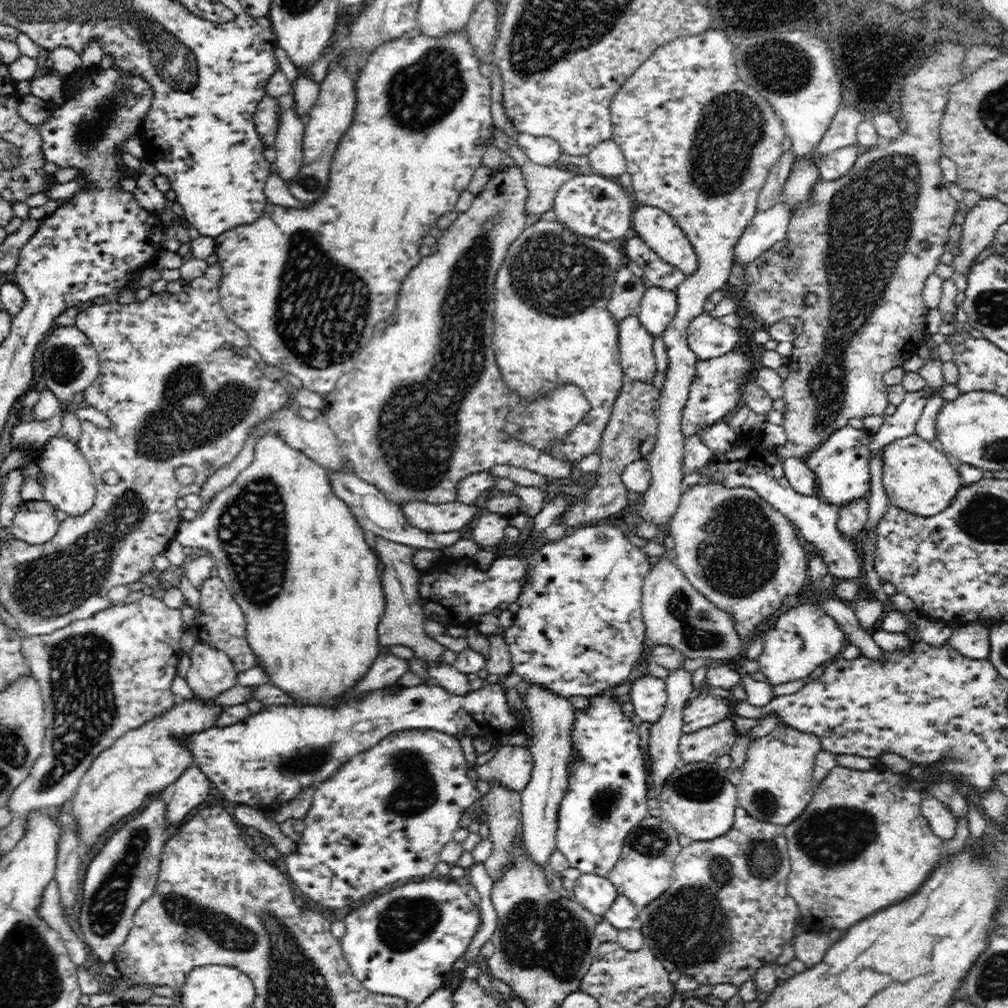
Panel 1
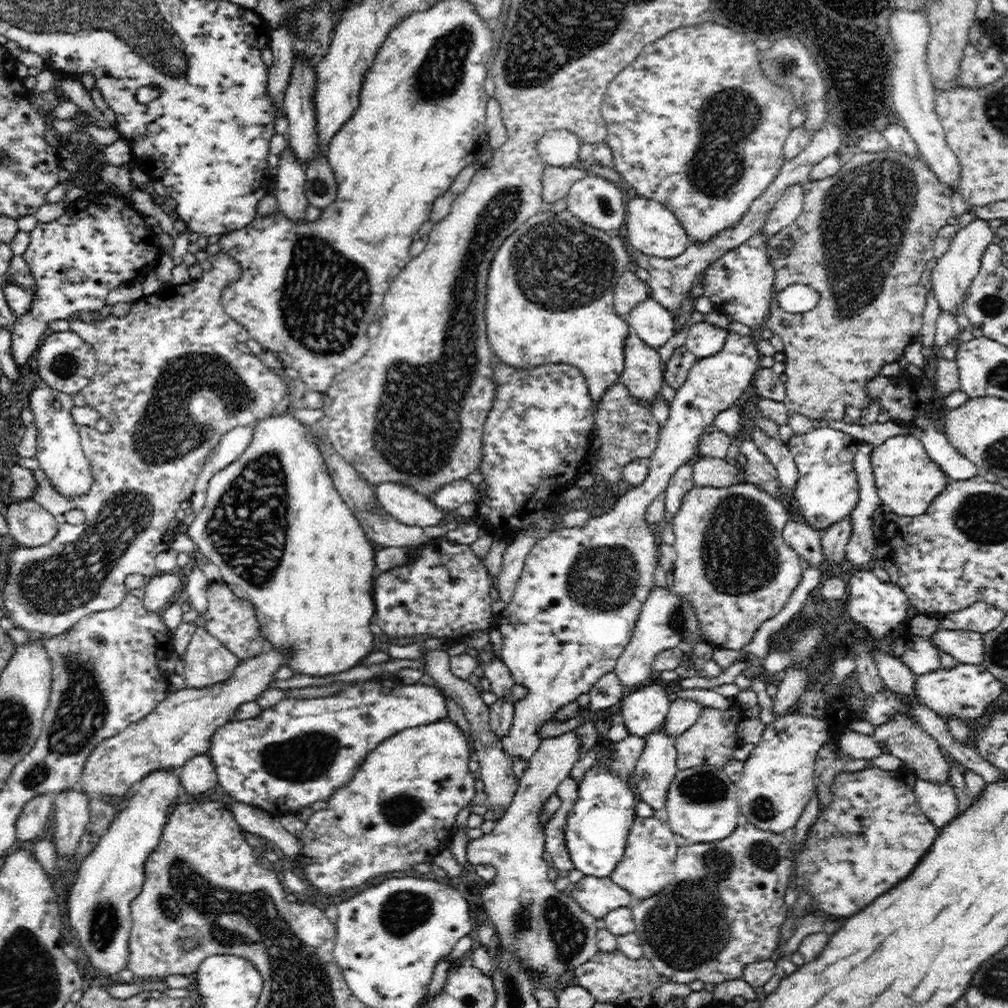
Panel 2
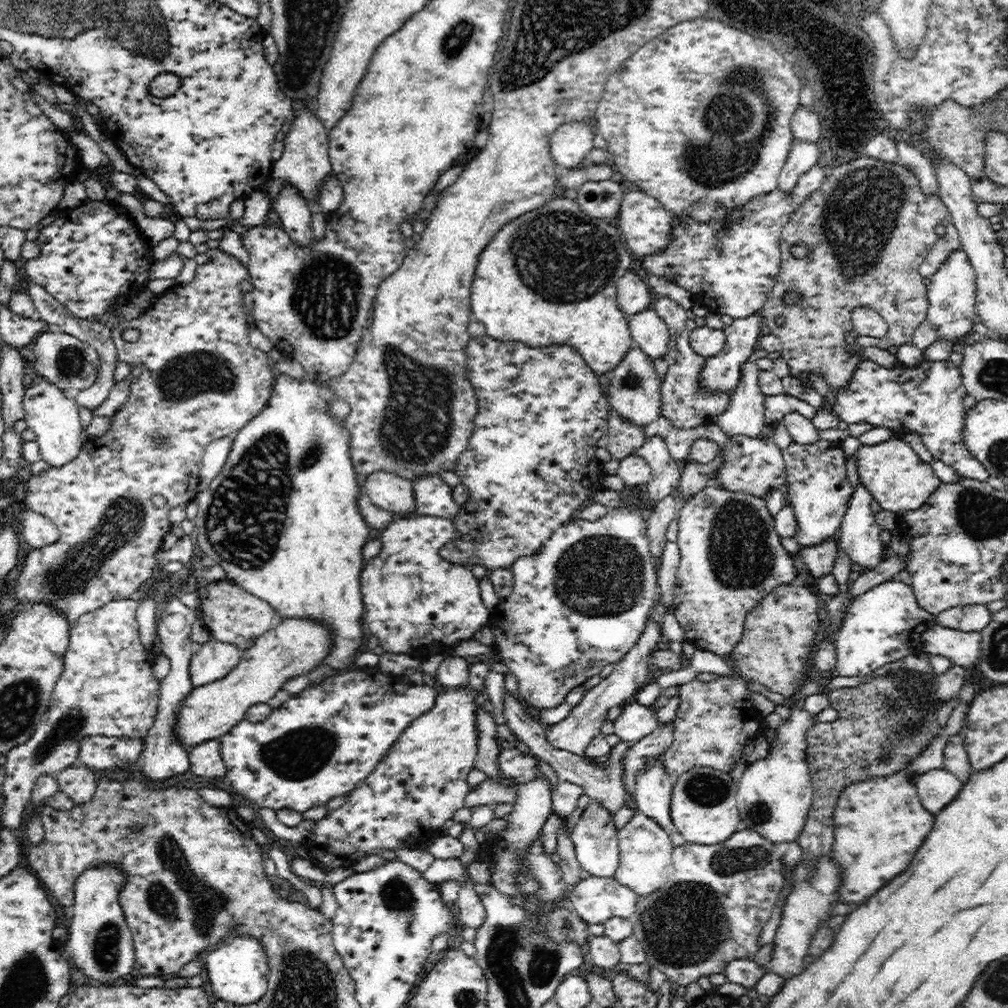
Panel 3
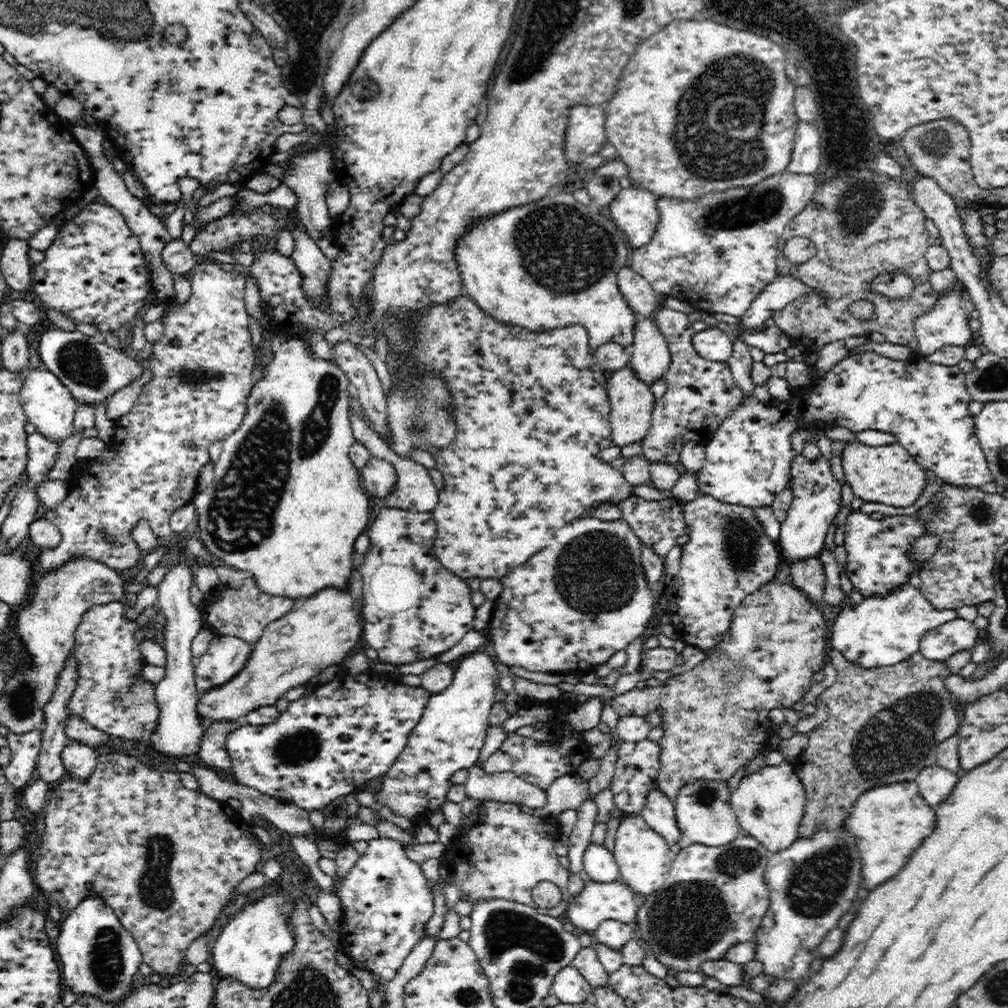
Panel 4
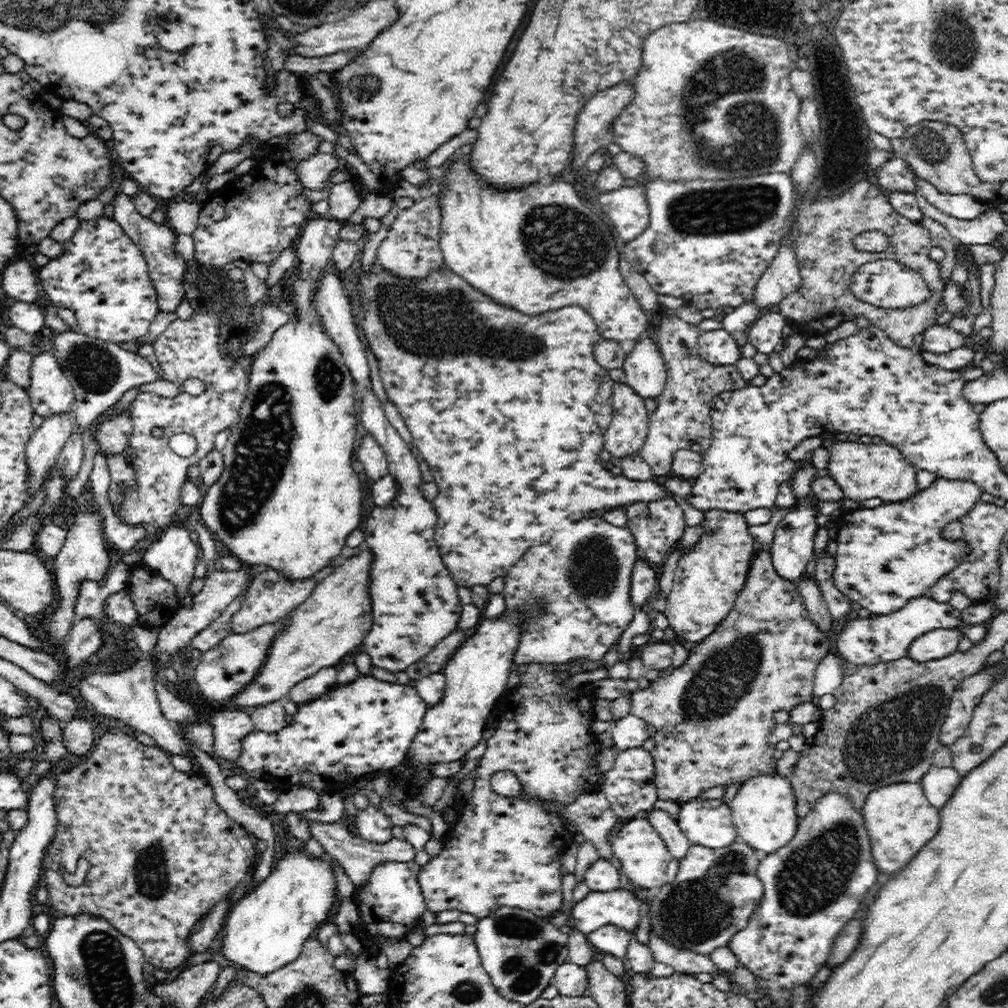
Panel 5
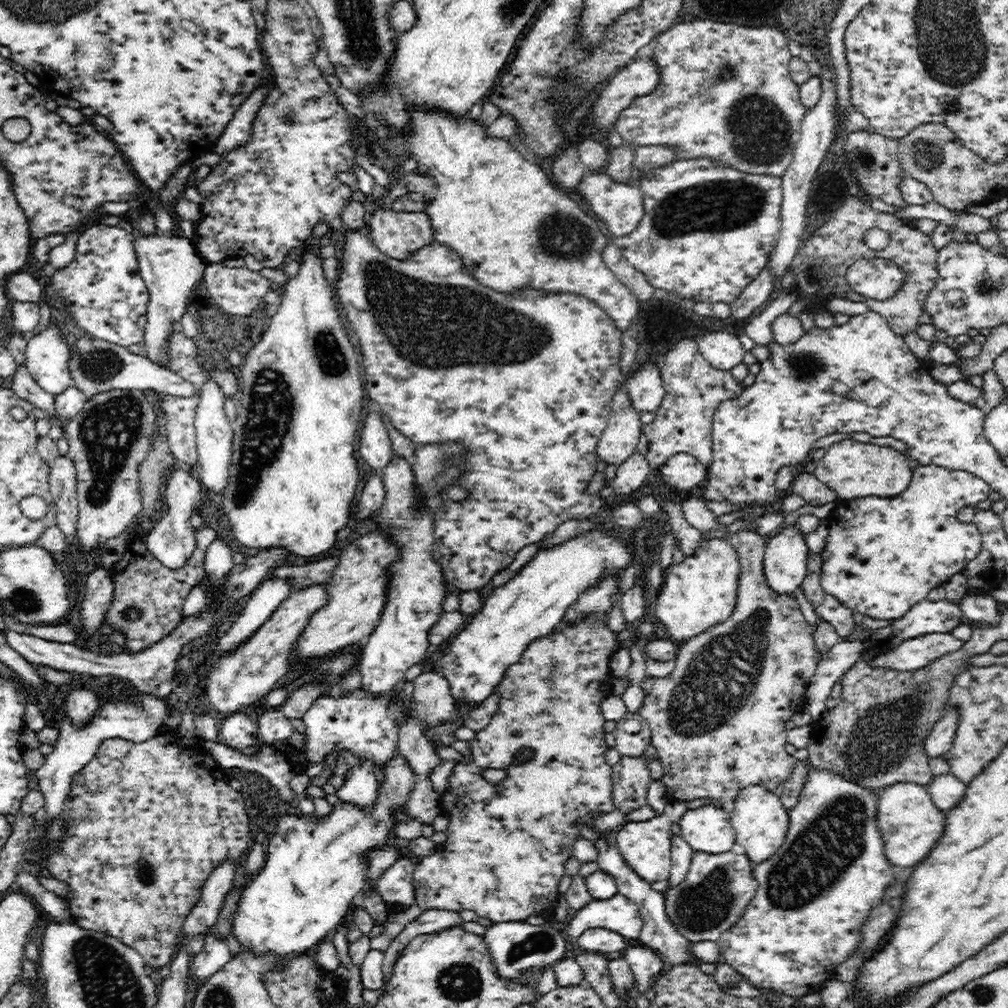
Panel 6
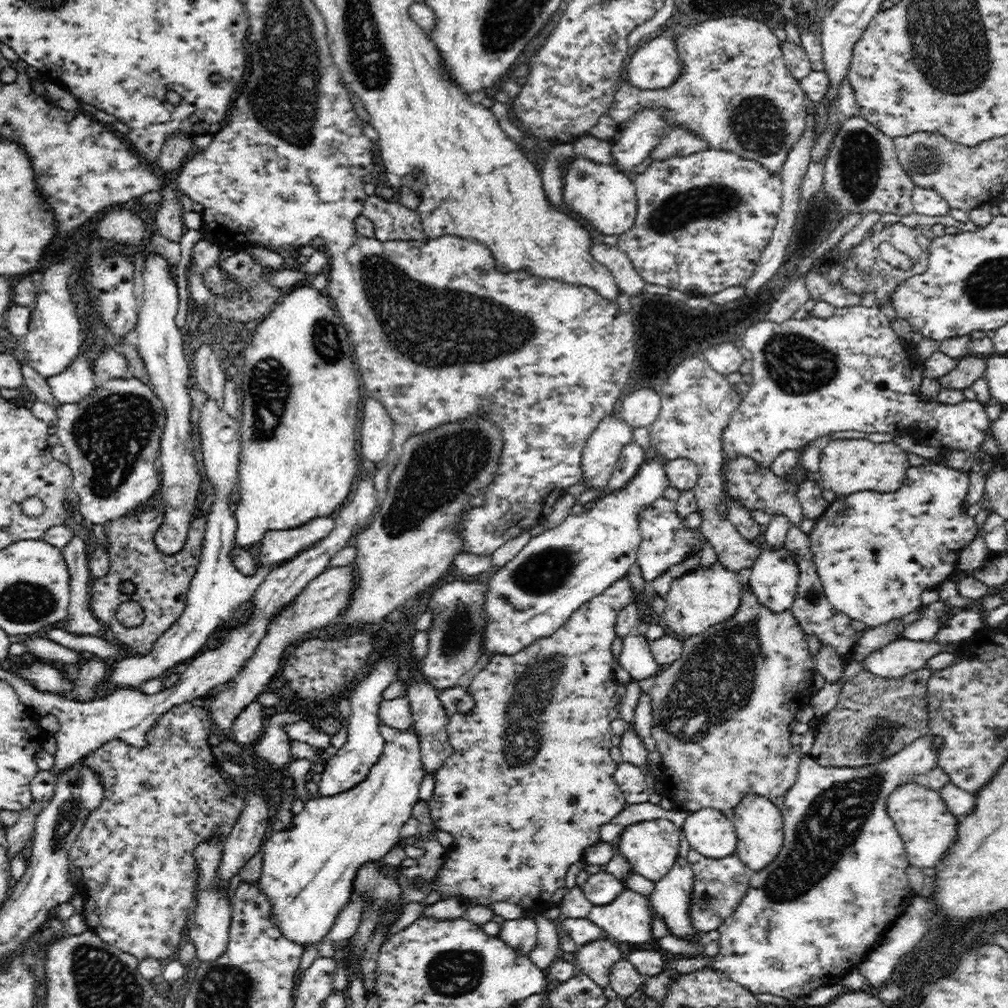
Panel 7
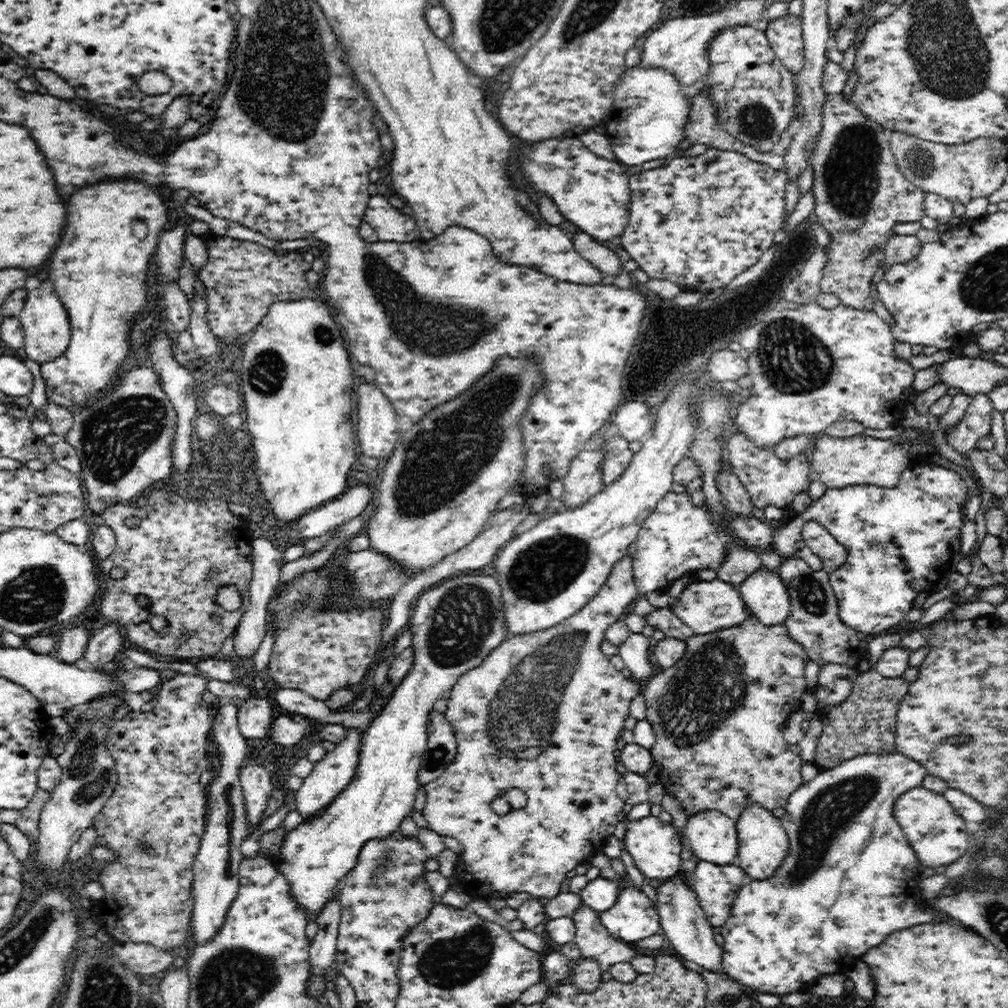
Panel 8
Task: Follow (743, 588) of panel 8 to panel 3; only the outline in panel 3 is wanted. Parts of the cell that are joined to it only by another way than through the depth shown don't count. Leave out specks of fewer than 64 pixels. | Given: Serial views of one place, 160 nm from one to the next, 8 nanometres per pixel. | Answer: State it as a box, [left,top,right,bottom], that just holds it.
[781,438,855,547]

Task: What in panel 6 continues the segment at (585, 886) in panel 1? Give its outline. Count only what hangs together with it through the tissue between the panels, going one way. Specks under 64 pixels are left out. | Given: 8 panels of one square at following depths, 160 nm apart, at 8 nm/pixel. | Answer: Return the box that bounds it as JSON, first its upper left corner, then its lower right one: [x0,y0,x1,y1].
[563,893,643,943]

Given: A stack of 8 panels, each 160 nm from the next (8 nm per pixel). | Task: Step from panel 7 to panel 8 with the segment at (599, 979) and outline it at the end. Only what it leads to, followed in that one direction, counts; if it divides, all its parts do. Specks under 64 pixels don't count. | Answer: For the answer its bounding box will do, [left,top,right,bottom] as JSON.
[573,904,638,972]

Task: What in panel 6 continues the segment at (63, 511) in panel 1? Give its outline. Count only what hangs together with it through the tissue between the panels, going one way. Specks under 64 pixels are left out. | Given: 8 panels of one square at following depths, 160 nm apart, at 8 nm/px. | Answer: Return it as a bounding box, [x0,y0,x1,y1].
[25,324,73,397]

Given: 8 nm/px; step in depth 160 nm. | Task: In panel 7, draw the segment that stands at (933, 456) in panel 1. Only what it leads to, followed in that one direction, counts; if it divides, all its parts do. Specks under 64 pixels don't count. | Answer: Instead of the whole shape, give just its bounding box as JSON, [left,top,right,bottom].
[818,438,912,496]

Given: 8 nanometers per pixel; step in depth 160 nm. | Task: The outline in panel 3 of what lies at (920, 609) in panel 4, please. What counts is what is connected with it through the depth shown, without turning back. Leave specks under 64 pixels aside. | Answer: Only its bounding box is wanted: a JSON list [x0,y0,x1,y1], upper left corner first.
[834,578,939,676]

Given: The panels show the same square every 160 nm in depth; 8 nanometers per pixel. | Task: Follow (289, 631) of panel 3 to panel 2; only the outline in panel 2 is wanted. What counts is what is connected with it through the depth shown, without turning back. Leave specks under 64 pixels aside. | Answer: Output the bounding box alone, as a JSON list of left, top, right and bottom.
[77,648,289,800]

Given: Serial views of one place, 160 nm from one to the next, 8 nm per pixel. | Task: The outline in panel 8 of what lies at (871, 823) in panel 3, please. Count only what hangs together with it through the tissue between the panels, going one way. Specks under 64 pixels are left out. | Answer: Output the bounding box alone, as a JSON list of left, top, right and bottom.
[893,785,970,867]

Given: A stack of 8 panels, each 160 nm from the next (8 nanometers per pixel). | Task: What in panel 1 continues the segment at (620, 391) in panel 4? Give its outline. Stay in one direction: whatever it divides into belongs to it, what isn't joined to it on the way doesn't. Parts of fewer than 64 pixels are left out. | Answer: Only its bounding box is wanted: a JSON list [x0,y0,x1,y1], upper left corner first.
[617,315,657,383]

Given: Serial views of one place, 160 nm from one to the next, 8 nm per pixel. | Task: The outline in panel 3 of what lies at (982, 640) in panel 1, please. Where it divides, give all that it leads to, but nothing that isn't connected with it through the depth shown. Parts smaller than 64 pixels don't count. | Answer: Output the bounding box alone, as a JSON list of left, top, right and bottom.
[923,624,981,666]

